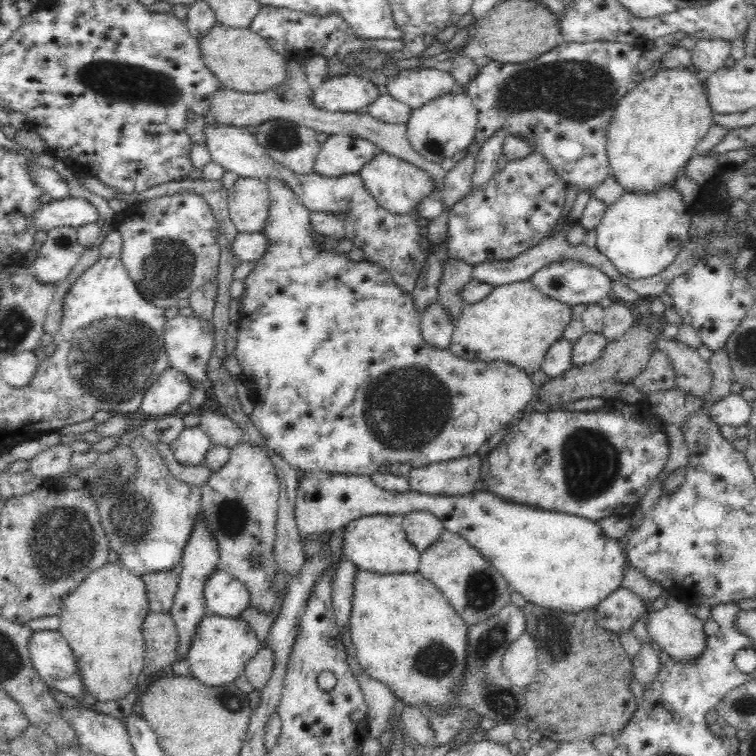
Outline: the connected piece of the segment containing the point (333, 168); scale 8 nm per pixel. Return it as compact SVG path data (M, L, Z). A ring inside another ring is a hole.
M329 135L320 142L313 171L322 176L354 174L379 148L372 142L350 135Z

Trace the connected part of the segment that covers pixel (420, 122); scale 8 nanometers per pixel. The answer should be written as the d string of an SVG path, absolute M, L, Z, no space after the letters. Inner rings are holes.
M454 89L413 108L405 125L408 141L414 150L432 162L441 163L444 158L463 151L476 138L477 122L477 110L472 98L463 90Z

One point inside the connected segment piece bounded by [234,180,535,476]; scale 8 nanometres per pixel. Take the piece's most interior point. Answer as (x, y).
(341, 379)

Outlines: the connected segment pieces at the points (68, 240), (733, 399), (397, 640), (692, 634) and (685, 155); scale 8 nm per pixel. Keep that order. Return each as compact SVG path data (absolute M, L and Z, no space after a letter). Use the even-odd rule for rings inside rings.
M58 225L46 231L46 239L34 260L32 273L38 281L58 283L78 262L85 247L78 241L77 227Z
M730 393L720 402L714 402L712 406L706 407L709 419L716 426L724 424L736 427L746 425L752 412L750 402L746 402L741 394Z
M355 568L351 590L351 609L349 618L349 637L355 646L355 657L366 674L386 684L396 698L404 698L406 705L416 704L421 707L431 722L437 740L435 745L448 742L459 730L466 727L479 727L474 723L478 714L471 710L456 708L451 692L459 687L465 665L465 646L467 624L460 619L454 608L436 588L434 583L419 571L414 573L375 573L370 570ZM426 703L433 708L445 708L451 712L447 717L434 715Z
M672 594L668 596L665 607L660 611L647 607L644 624L651 640L657 642L661 650L667 652L670 657L683 661L697 657L705 647L707 635L702 630L703 620L692 616L688 610L688 604L677 599Z
M691 66L676 70L661 68L652 76L647 75L620 99L612 115L607 130L607 161L612 178L623 192L632 194L658 192L662 186L673 183L695 153L695 146L713 125L713 114L703 89L703 81Z

